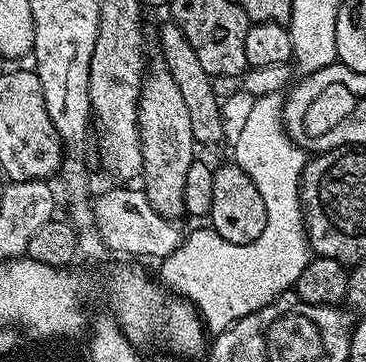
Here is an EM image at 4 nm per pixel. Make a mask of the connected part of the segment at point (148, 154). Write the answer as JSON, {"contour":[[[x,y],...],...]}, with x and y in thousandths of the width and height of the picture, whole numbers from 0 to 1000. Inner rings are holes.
{"contour":[[[448,196],[410,199],[385,232],[385,271],[374,287],[374,348],[385,356],[391,417],[391,530],[434,583],[434,594],[484,605],[505,588],[500,506],[511,497],[511,461],[533,442],[533,392],[522,362],[522,326],[500,285],[500,260],[478,240],[478,218]]]}

